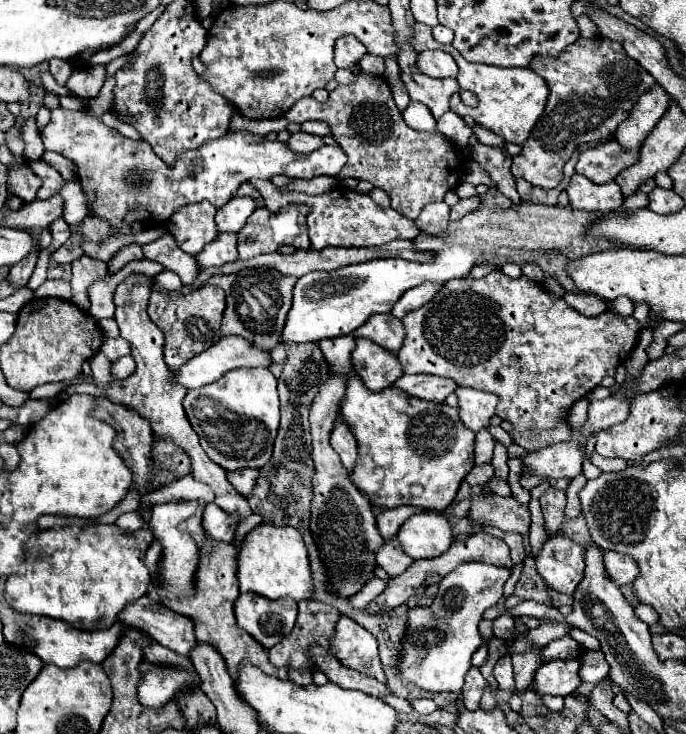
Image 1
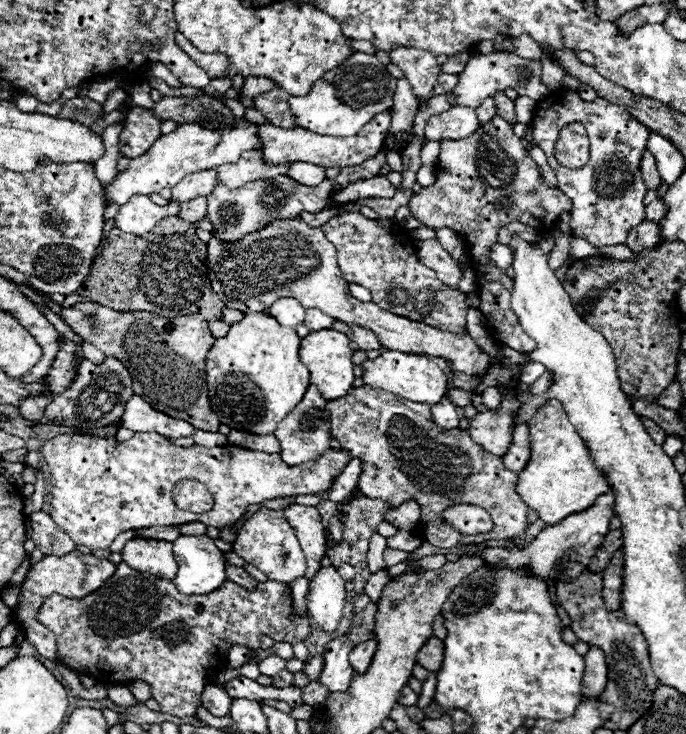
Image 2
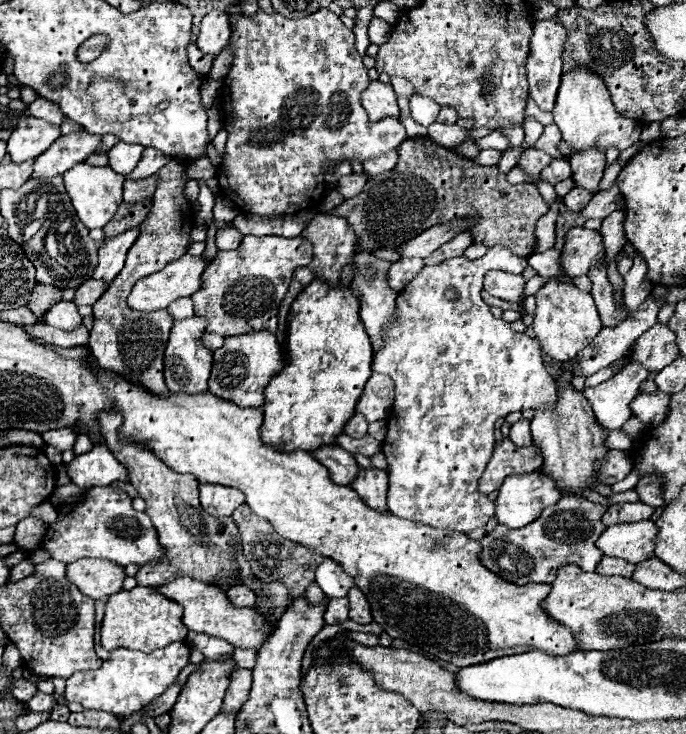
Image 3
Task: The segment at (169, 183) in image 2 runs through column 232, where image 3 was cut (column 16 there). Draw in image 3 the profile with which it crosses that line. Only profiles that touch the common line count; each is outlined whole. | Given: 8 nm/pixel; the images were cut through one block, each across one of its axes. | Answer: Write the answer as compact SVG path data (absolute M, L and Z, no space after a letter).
M20 116L18 126L8 138L8 154L14 162L26 162L50 148L60 136L60 126L34 116Z

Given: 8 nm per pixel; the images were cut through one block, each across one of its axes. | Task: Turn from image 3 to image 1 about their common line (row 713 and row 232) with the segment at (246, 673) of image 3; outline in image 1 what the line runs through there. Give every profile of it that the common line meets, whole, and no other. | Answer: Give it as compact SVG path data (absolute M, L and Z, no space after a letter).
M226 232L220 234L214 242L210 242L198 256L196 262L198 266L206 268L206 266L222 266L226 262L234 262L234 258L238 258L238 234L234 232Z

